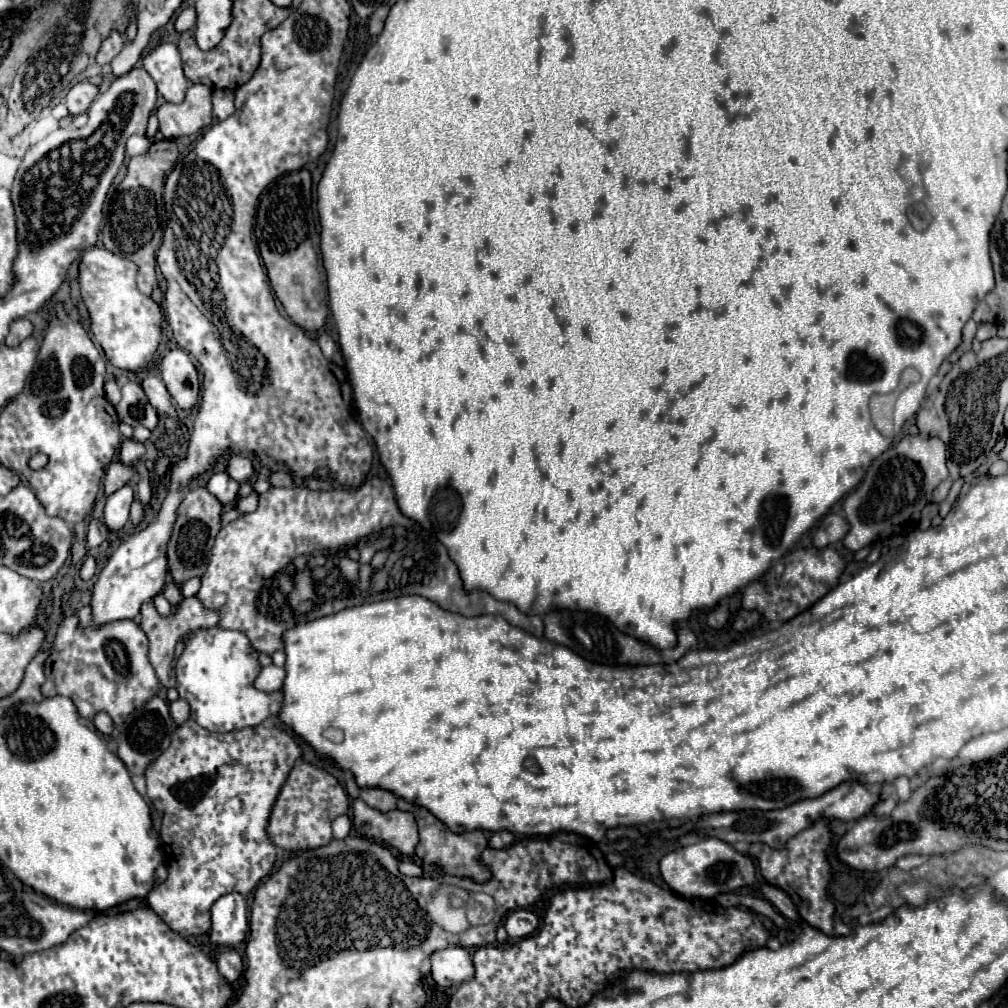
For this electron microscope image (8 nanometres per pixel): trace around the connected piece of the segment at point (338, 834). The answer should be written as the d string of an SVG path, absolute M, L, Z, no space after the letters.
M340 815L336 817L336 821L332 823L332 829L334 829L334 837L336 839L344 839L350 831L352 831L352 821L348 815Z

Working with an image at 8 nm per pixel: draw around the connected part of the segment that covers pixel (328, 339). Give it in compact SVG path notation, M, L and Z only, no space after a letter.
M326 332L318 336L320 349L323 355L330 361L333 360L334 354L338 351L338 347L333 338Z

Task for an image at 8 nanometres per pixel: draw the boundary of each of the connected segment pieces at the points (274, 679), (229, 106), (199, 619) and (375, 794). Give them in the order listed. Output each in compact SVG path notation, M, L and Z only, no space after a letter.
M276 665L262 667L254 685L256 685L256 689L266 691L266 693L278 691L280 685L284 685L284 667L276 667Z
M216 89L212 93L212 105L214 105L214 115L224 121L234 113L234 93L228 89Z
M188 597L180 603L180 607L176 609L174 615L170 617L162 617L158 615L156 607L152 601L144 603L142 605L142 623L140 627L144 629L148 641L150 641L150 653L148 653L148 659L160 679L160 683L168 689L168 687L174 687L174 675L172 675L172 669L174 669L174 647L180 639L186 637L188 631L196 631L200 627L214 627L216 621L220 621L220 613L216 613L214 609L204 609L204 605L200 605L200 599L198 597Z
M348 777L346 781L346 791L350 793L350 797L358 797L358 799L364 799L370 807L374 809L380 809L380 811L390 811L390 809L396 809L396 795L392 791L386 791L386 789L378 789L378 787L358 787L356 779L354 777Z

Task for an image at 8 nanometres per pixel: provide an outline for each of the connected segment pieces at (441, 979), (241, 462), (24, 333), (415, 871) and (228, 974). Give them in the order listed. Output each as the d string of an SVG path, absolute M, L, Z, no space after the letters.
M448 947L430 955L432 961L432 979L440 987L458 985L462 981L472 979L474 965L470 953L464 947Z
M230 455L226 463L228 463L228 475L232 479L236 479L238 483L244 483L254 475L254 465L252 465L252 461L248 457Z
M18 319L12 323L10 333L6 337L6 345L8 347L16 347L20 345L24 339L28 339L32 335L32 323L28 319Z
M404 859L404 861L400 863L400 873L420 877L420 875L422 875L422 865L418 865L418 863L412 861L412 859Z
M220 947L216 949L216 963L220 973L234 983L240 975L242 975L242 957L238 955L238 951L234 947Z

